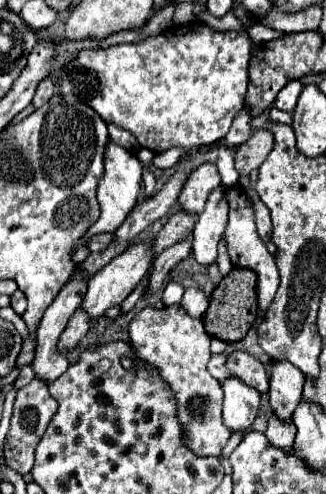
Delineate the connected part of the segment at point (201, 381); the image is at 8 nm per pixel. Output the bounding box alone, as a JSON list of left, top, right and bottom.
[123,304,231,456]

